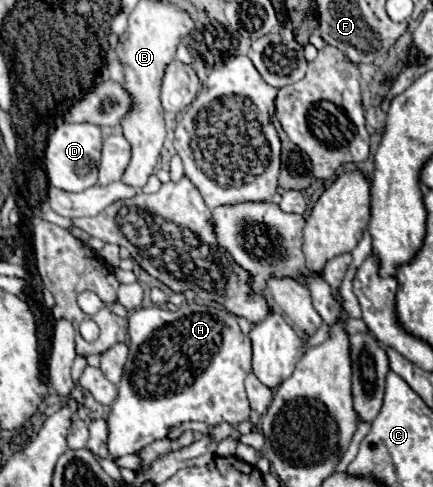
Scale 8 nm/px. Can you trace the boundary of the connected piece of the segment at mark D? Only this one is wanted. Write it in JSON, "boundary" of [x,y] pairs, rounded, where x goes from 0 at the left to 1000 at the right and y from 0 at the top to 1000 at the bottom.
{"boundary":[[[143,253],[115,277],[115,298],[106,302],[106,355],[115,355],[115,380],[143,392],[194,392],[226,376],[226,331],[236,302],[236,269],[212,253]]]}

